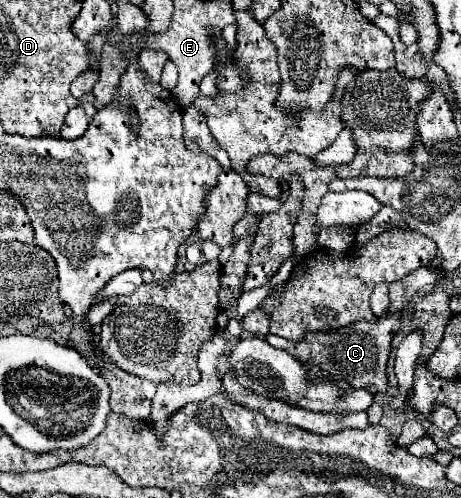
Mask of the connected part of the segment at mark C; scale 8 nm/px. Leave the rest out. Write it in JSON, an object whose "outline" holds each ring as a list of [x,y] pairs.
{"outline":[[[421,267],[421,269],[405,275],[397,283],[389,285],[391,287],[389,313],[387,313],[387,317],[379,317],[375,325],[365,323],[365,321],[355,321],[347,327],[339,327],[335,331],[329,331],[329,333],[321,333],[321,331],[307,333],[297,343],[289,343],[285,339],[279,339],[275,347],[285,347],[301,363],[311,361],[315,367],[329,373],[331,379],[347,381],[355,389],[375,387],[377,393],[385,393],[387,387],[389,387],[387,385],[387,359],[389,359],[389,351],[391,351],[391,339],[401,329],[401,315],[405,311],[405,305],[409,305],[413,301],[415,293],[419,293],[421,287],[433,285],[437,281],[439,281],[439,277],[437,277],[435,271],[431,271],[429,267]]]}

